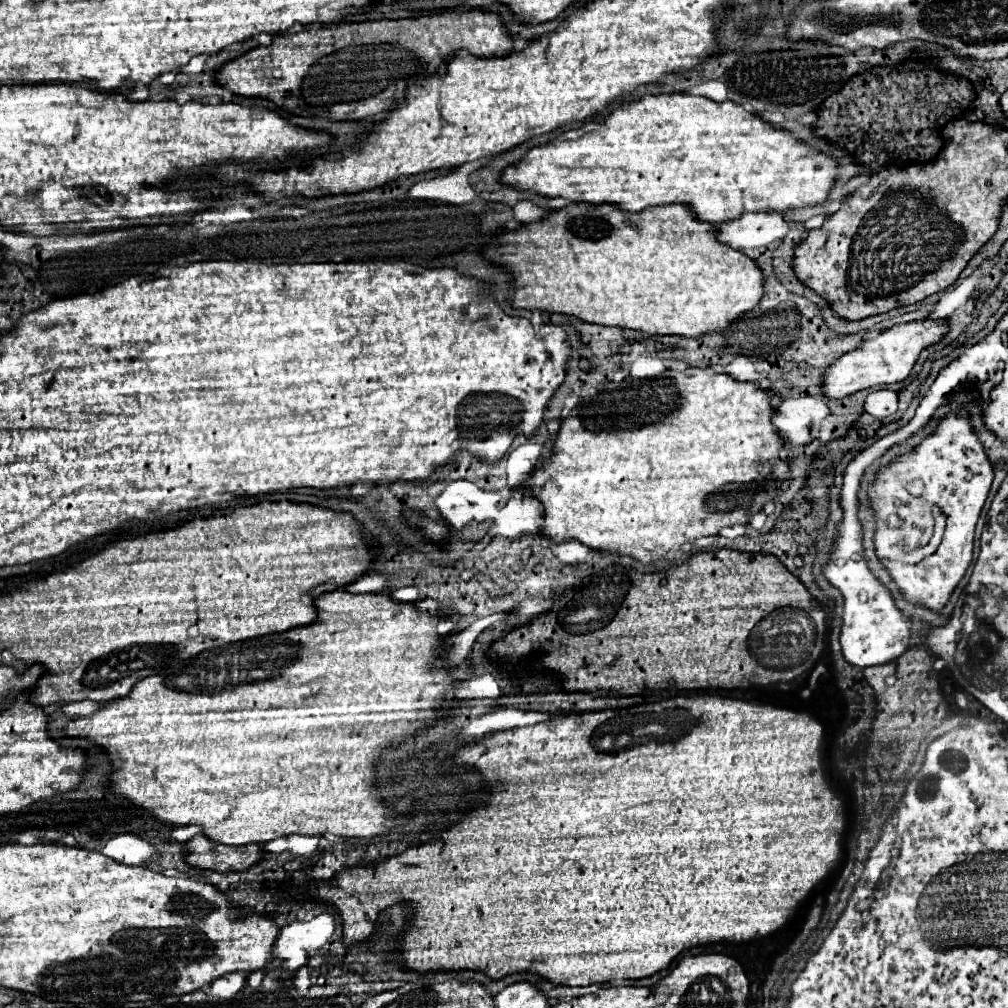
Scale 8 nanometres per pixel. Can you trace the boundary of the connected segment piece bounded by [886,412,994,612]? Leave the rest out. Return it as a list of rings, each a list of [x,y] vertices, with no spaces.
[[[966,412],[948,414],[940,422],[936,432],[922,440],[916,450],[922,452],[922,468],[926,468],[926,498],[934,500],[934,504],[940,506],[940,510],[946,514],[944,538],[938,550],[922,562],[904,564],[898,560],[890,560],[886,568],[890,570],[898,588],[904,592],[906,600],[940,612],[972,562],[974,526],[986,502],[994,474],[990,460],[984,454],[984,448],[972,434],[972,426],[966,420]]]

